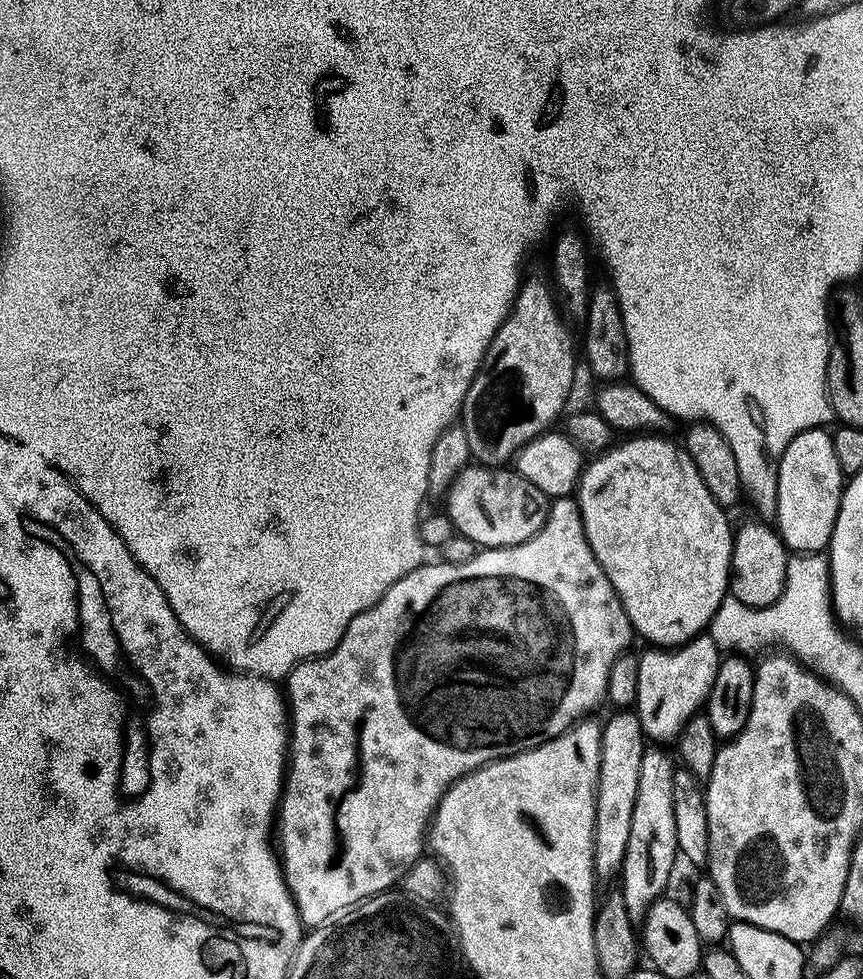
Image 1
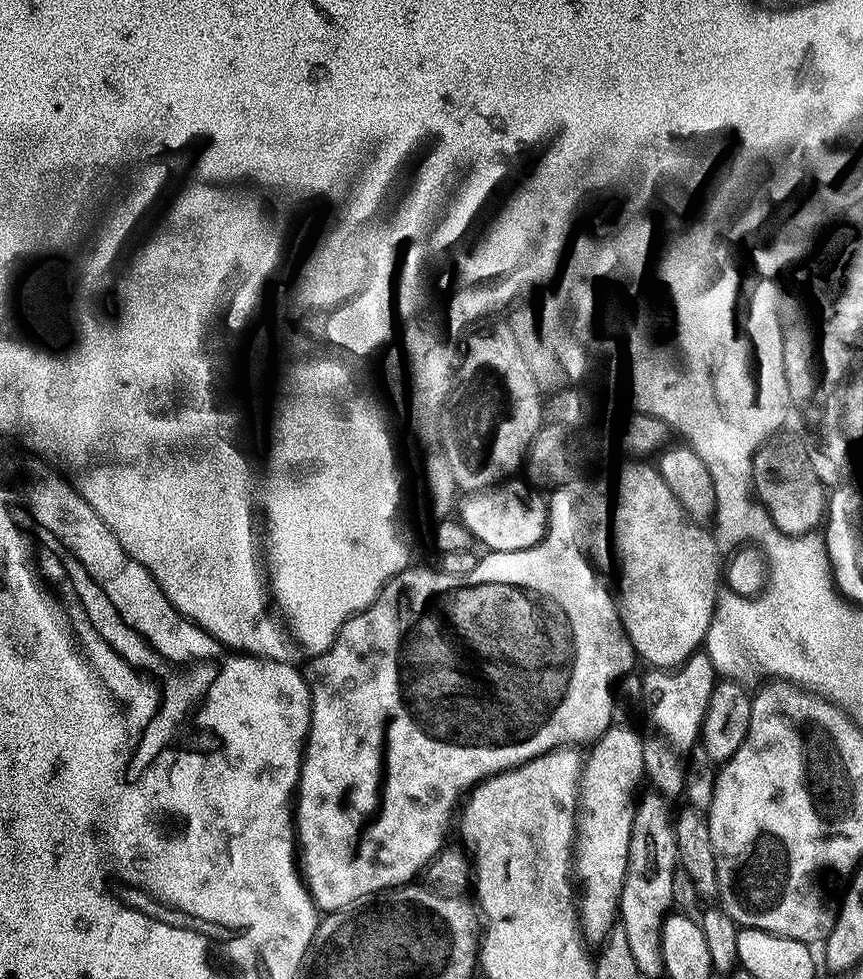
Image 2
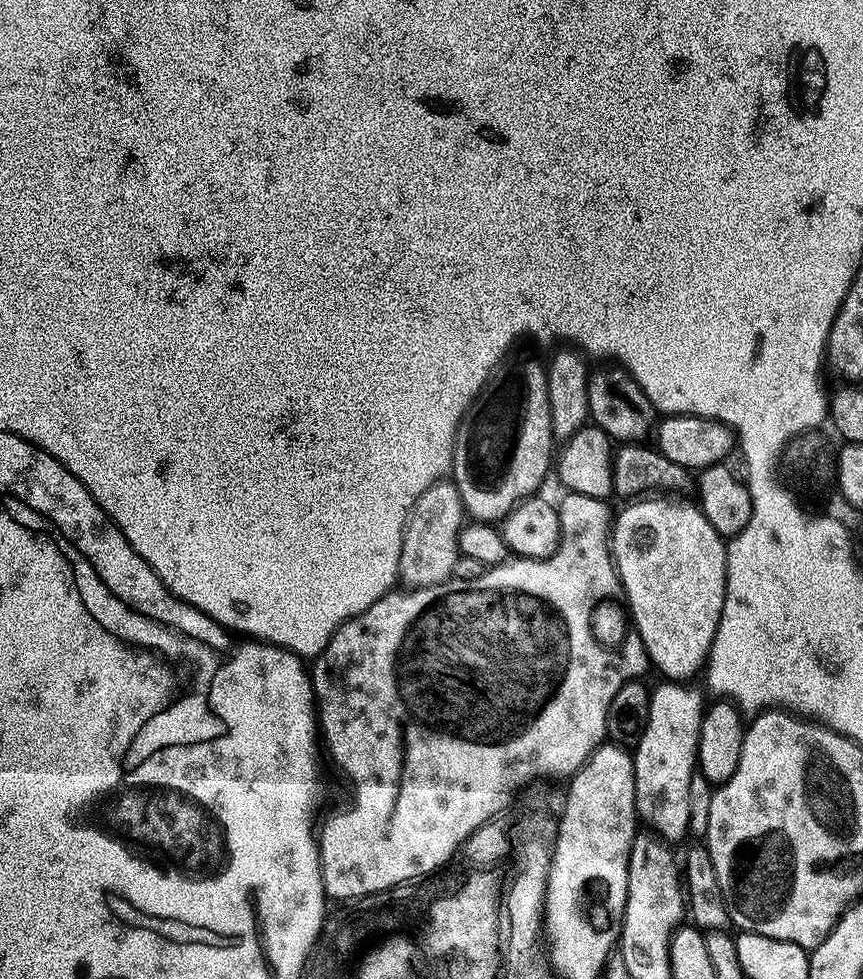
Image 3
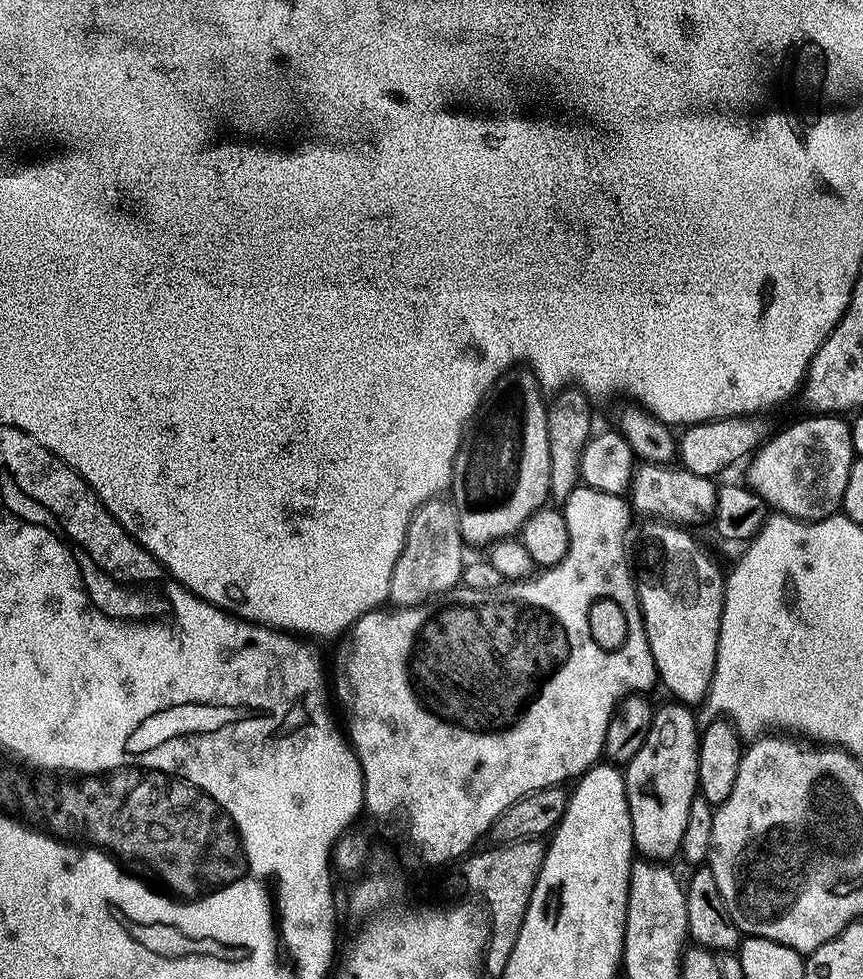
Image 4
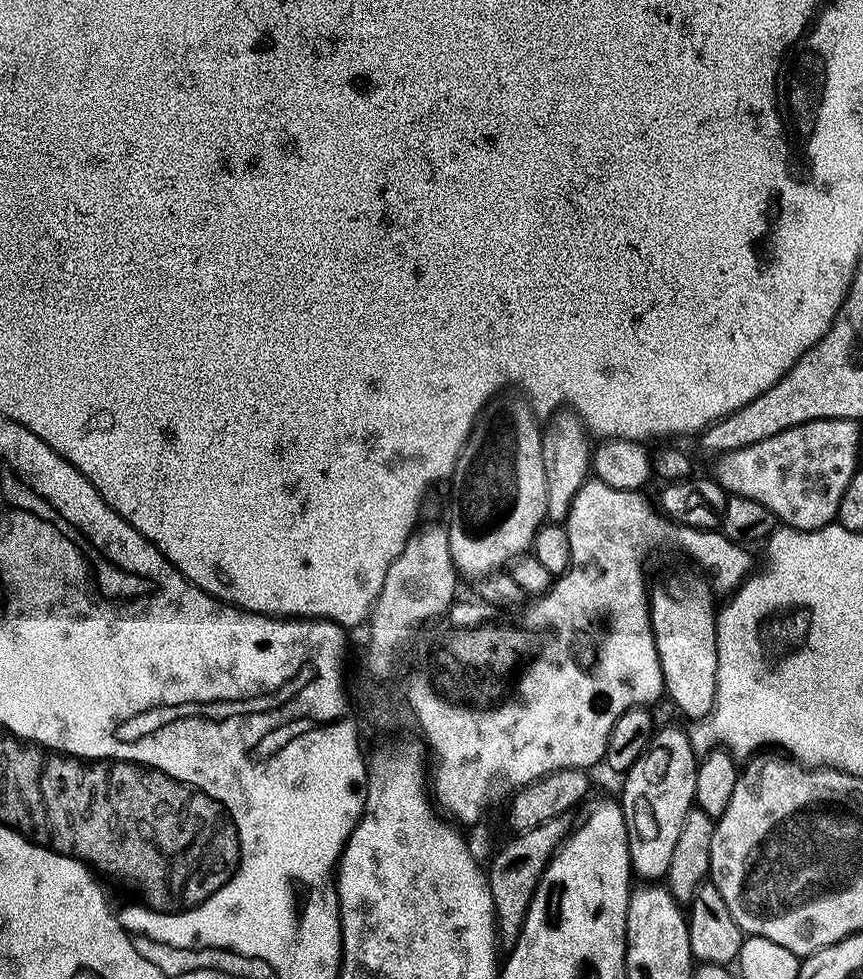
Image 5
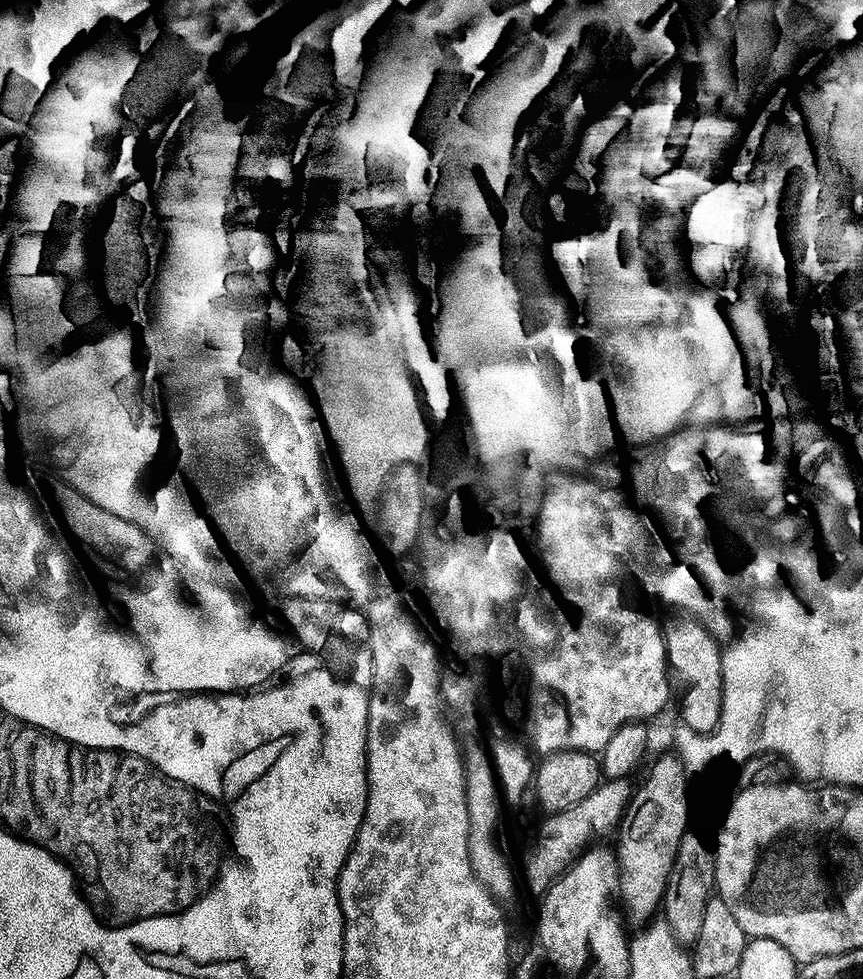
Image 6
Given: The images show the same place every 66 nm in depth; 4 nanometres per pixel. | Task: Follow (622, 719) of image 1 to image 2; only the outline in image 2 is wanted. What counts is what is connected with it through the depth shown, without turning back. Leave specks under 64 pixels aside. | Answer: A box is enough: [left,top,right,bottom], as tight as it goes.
[574,722,645,941]

